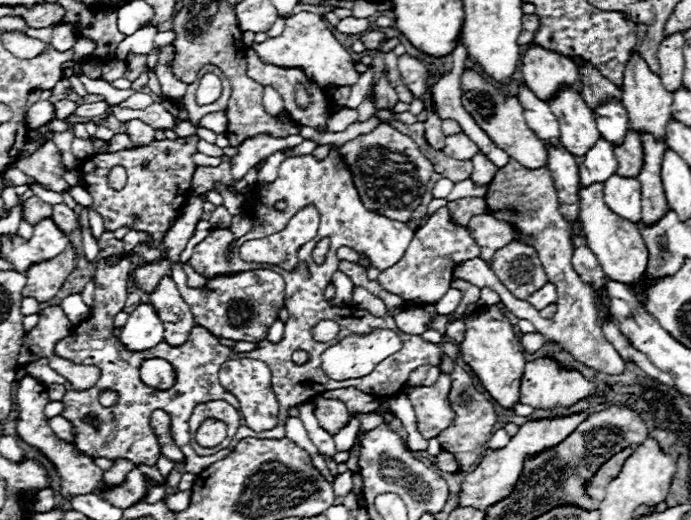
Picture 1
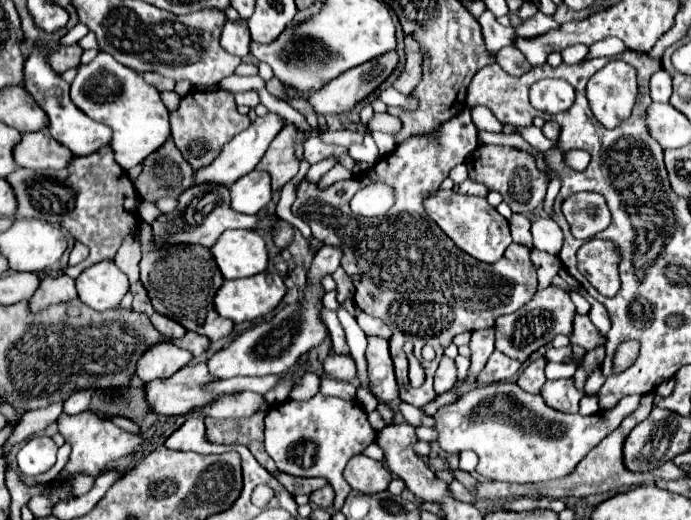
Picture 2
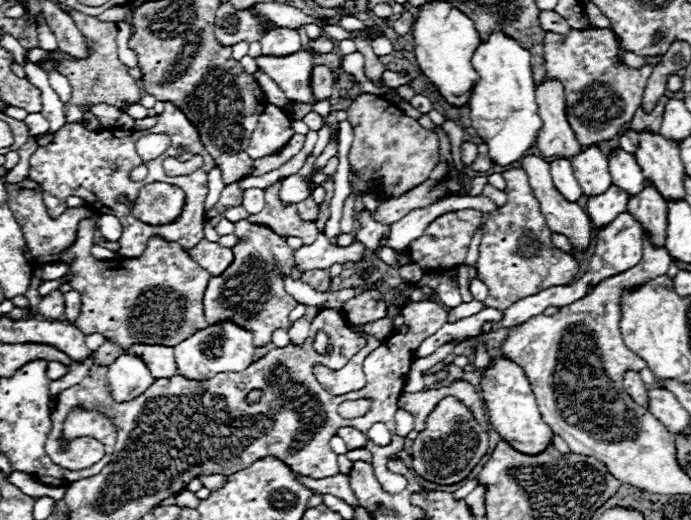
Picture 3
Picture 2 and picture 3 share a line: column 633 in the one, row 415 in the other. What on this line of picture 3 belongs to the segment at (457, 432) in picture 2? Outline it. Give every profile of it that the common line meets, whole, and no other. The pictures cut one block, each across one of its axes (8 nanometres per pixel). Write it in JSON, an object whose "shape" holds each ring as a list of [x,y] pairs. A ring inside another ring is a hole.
{"shape":[[[406,410],[396,412],[396,434],[406,436],[414,428],[414,418]]]}

